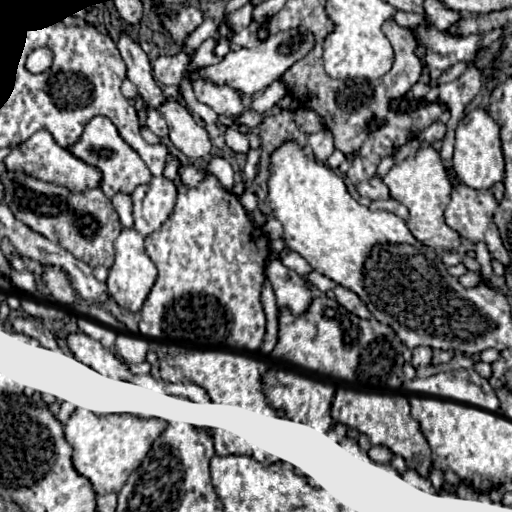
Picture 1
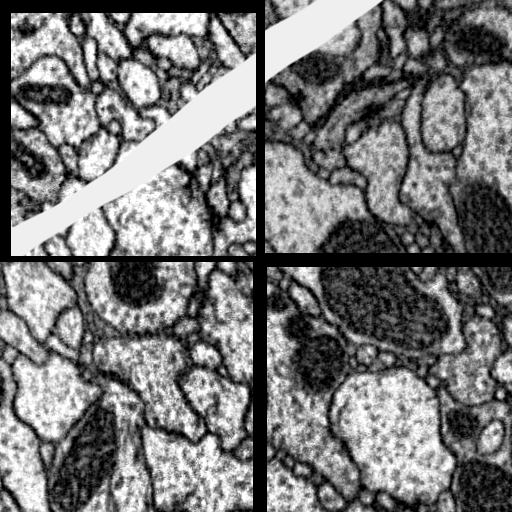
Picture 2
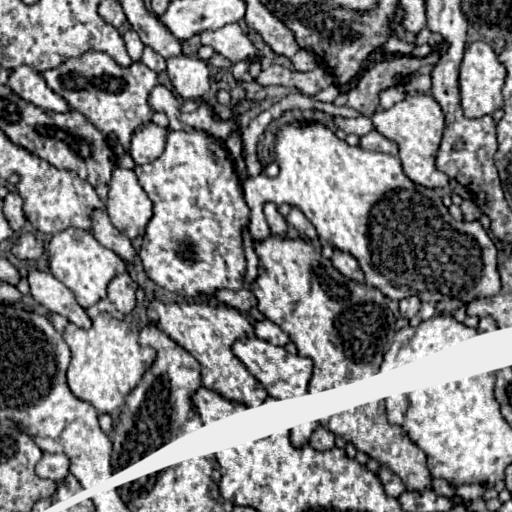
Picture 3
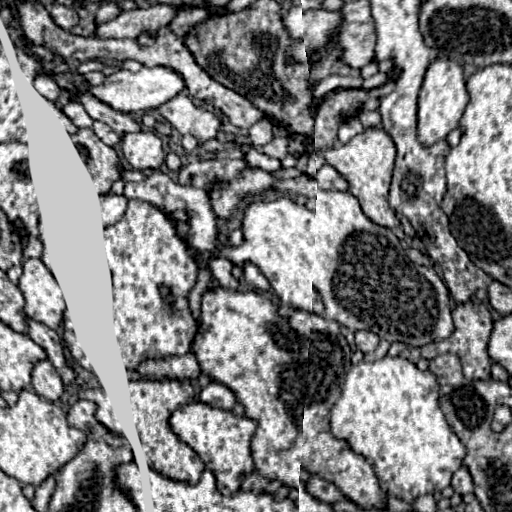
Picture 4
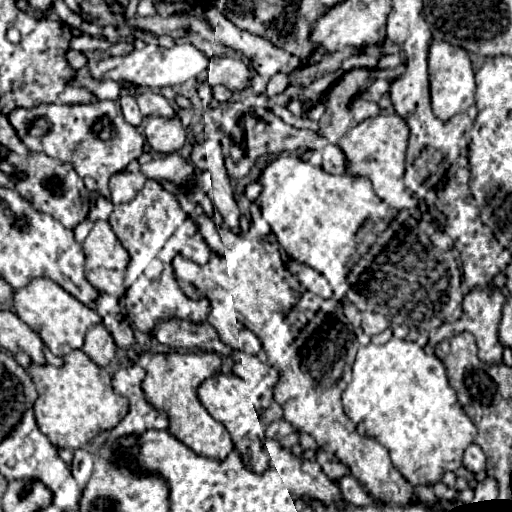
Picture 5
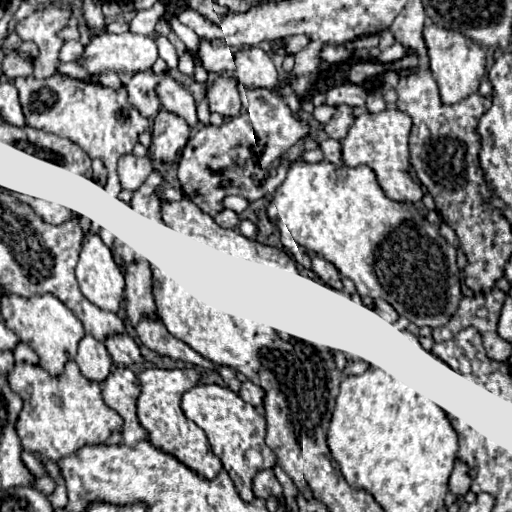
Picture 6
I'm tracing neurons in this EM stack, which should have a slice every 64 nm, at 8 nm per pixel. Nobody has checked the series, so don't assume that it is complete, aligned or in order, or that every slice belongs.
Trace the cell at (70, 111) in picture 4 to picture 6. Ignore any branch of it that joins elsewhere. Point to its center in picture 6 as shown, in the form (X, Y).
(72, 52)

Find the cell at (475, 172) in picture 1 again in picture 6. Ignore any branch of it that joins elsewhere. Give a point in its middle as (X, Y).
(457, 65)

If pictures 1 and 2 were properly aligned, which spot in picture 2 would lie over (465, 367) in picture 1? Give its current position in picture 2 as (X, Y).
(410, 368)

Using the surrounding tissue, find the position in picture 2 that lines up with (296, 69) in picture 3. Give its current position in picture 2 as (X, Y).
(270, 104)

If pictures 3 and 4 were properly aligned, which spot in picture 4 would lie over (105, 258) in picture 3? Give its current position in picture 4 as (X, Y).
(24, 344)

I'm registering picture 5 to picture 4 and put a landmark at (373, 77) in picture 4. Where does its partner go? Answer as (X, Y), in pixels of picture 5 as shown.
(387, 58)

